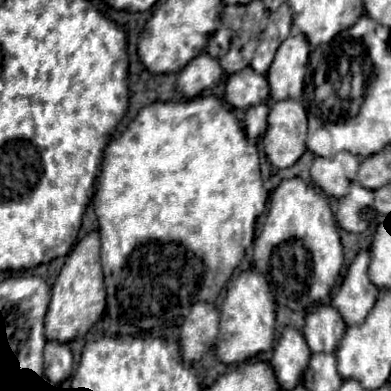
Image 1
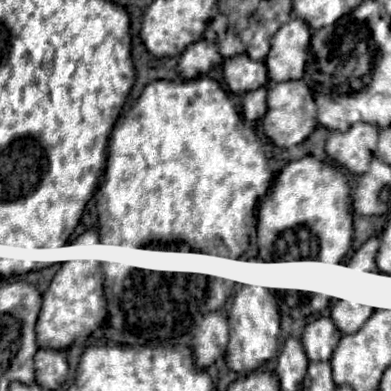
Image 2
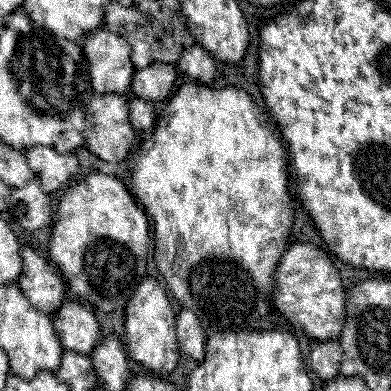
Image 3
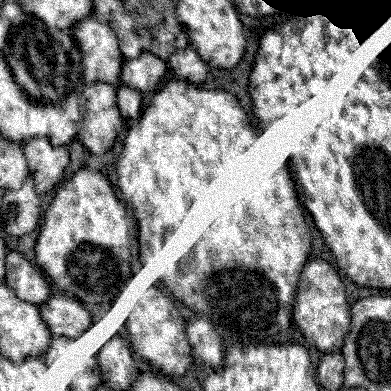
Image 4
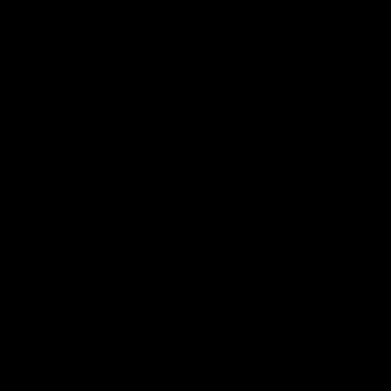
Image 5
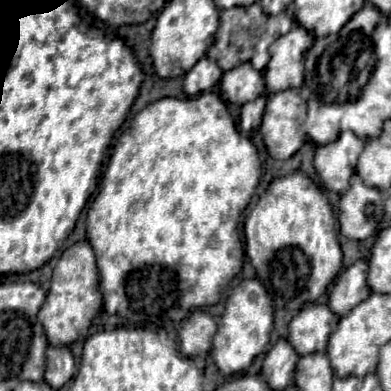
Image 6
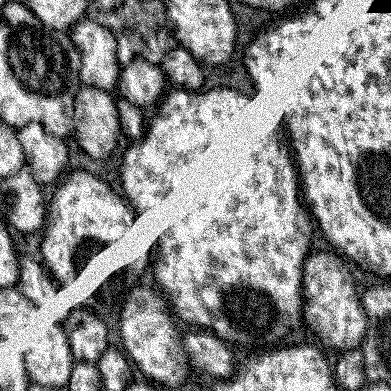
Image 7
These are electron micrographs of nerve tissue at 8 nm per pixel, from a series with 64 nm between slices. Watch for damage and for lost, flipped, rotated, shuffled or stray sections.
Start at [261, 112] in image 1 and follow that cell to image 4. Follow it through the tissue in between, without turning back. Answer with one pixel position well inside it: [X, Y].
[129, 100]

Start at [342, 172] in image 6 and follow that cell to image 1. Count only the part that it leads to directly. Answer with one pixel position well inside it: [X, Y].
[331, 175]

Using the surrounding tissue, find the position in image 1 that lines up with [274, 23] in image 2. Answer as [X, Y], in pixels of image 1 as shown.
[276, 37]

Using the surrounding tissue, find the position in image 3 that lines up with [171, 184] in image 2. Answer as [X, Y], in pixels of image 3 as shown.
[217, 196]

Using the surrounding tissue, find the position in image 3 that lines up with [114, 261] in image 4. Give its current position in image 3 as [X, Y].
[133, 259]

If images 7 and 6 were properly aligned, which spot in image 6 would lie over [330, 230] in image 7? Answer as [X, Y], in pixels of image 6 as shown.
[67, 225]

